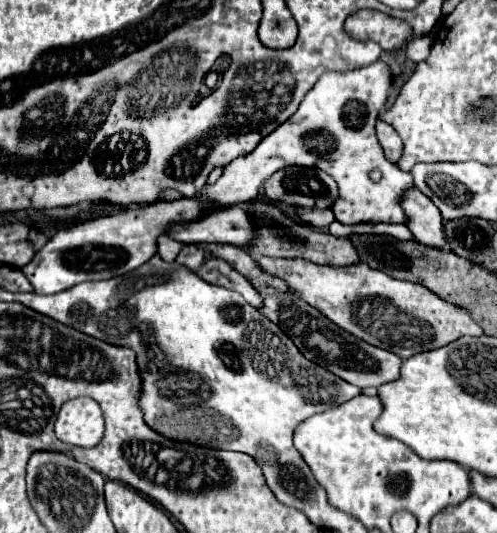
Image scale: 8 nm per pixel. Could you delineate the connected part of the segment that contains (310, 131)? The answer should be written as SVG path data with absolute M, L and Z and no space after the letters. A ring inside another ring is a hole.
M375 61L367 67L353 69L353 71L325 71L321 75L321 79L315 83L315 87L305 95L299 109L283 125L279 125L271 135L267 135L259 143L259 147L255 147L255 151L251 151L251 155L243 155L243 157L233 159L225 167L221 179L215 185L207 183L199 193L195 193L189 199L183 197L179 201L157 201L157 203L151 203L143 209L131 209L131 211L123 211L123 213L115 213L115 215L101 215L97 219L61 229L49 239L49 243L41 251L35 253L33 261L27 263L21 271L31 281L35 291L39 291L43 295L51 295L51 293L71 289L73 285L83 283L83 281L101 281L101 279L113 279L113 277L127 275L133 269L147 263L157 253L157 237L163 235L171 223L197 221L203 215L211 213L213 209L251 203L251 199L257 197L263 179L267 175L275 173L279 167L285 167L285 165L313 165L313 167L323 169L325 173L329 173L337 181L339 197L331 205L331 211L335 213L335 219L339 223L345 223L345 225L357 225L357 223L399 223L399 225L405 225L407 215L401 207L401 201L403 201L405 193L415 187L413 177L411 177L411 173L401 171L395 163L385 159L383 149L381 149L377 135L375 135L375 119L377 119L379 111L383 109L383 105L387 103L389 87L391 87L391 71L383 61ZM371 169L383 171L383 179L379 183L373 183L369 179Z

